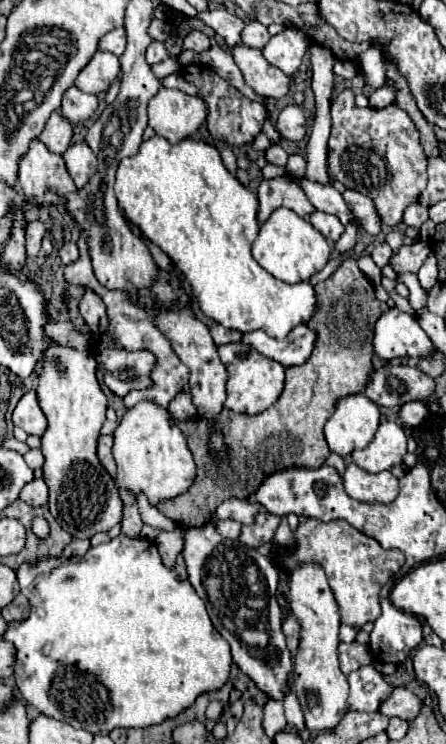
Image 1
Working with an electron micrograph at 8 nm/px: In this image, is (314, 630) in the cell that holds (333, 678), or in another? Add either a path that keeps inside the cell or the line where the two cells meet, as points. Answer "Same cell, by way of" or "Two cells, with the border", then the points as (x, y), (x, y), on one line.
Same cell, by way of (324, 654)

